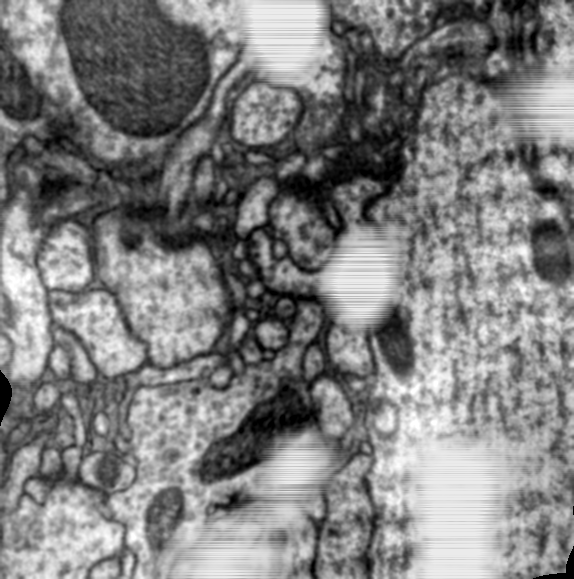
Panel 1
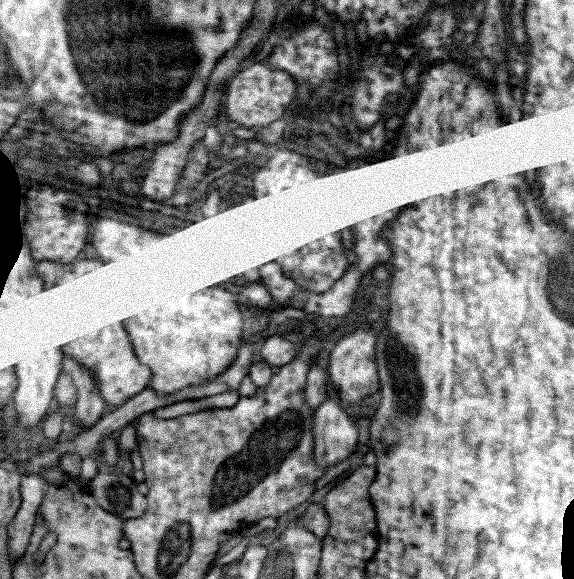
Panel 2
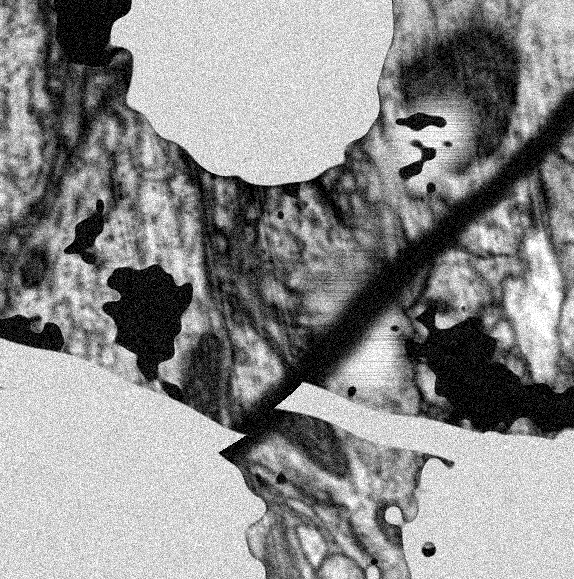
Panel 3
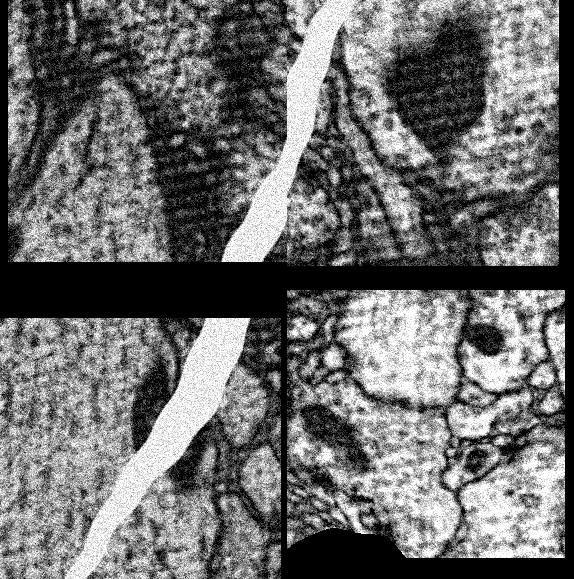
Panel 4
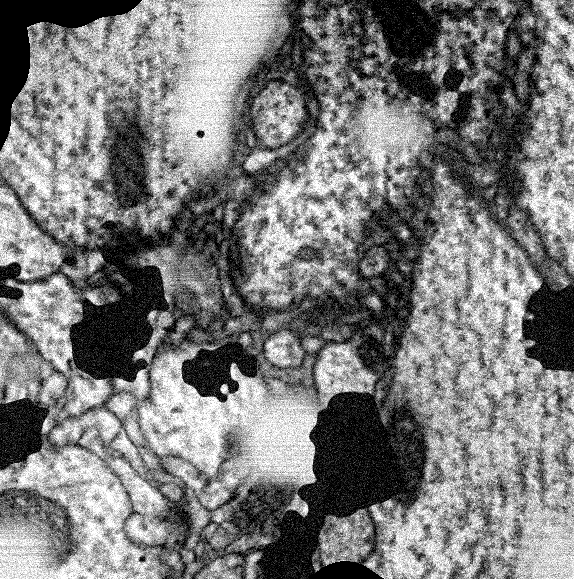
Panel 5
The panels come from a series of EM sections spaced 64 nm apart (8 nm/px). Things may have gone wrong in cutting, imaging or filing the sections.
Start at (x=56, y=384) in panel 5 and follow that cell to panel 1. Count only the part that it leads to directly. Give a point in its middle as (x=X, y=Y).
(x=58, y=361)

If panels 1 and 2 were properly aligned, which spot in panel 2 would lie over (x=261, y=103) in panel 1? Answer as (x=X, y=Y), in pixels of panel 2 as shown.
(x=255, y=85)

